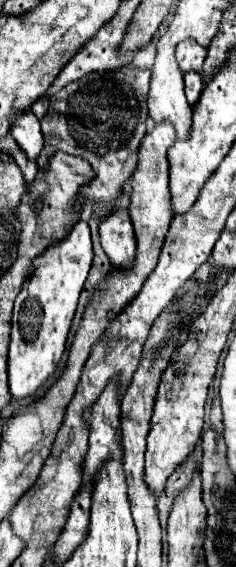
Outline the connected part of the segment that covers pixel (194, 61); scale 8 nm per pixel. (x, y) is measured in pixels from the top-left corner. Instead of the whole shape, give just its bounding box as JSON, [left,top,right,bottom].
[175,40,207,72]

